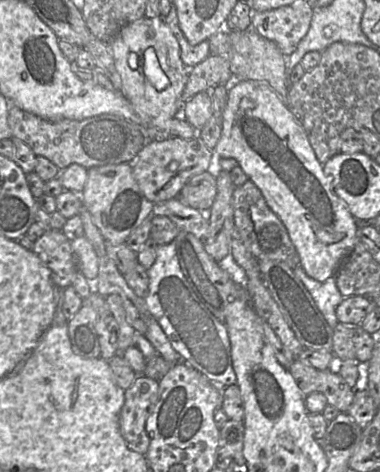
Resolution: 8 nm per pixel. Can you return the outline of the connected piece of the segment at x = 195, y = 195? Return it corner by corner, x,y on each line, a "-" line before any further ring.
206,171
191,177
181,189
178,198
199,211
209,211
216,194
216,178

